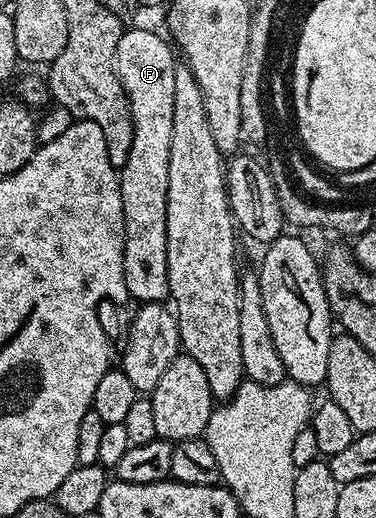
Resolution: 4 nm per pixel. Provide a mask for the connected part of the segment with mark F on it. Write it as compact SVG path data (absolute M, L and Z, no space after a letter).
M136 27L125 30L124 35L118 41L116 50L116 76L122 81L122 89L128 98L130 113L134 121L134 141L130 145L130 153L126 157L123 167L119 168L120 188L122 189L122 209L124 210L124 228L126 237L124 238L124 280L129 296L134 300L140 299L141 304L158 303L169 298L168 294L168 266L166 265L166 189L168 188L168 170L170 169L170 137L174 129L174 73L178 66L177 56L174 54L174 47L167 38L155 35L152 31L147 31L144 27Z

